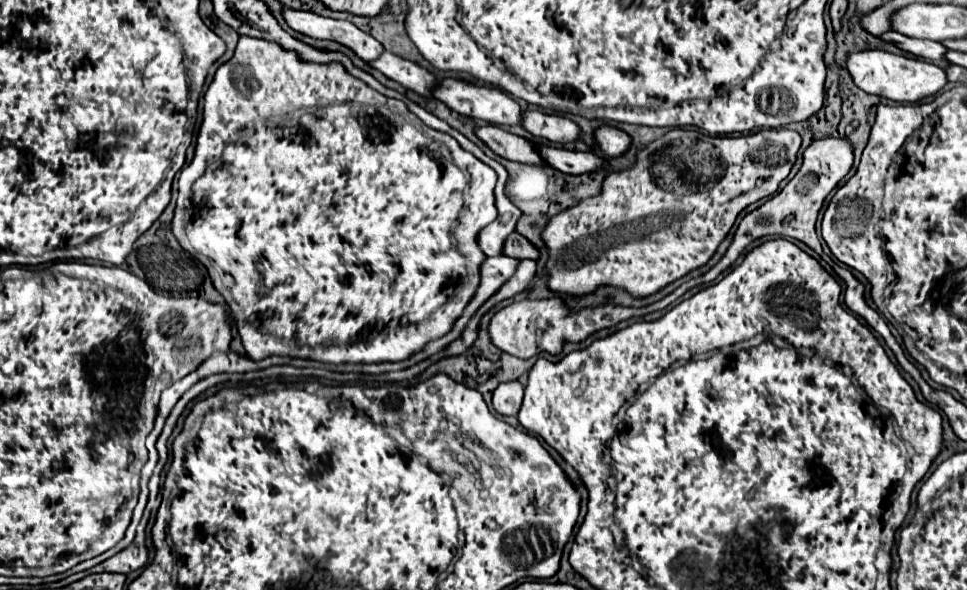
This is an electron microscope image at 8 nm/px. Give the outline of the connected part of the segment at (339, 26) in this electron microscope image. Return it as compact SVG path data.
M285 8L283 16L293 30L319 38L319 40L341 42L343 46L351 48L359 58L363 58L367 62L371 62L383 54L381 42L377 42L375 38L371 38L369 34L365 34L351 22L333 20L333 18L325 18L315 12L309 12L309 10L291 10L291 8Z

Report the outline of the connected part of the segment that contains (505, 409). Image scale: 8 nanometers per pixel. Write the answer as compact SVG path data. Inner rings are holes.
M519 382L499 384L493 392L493 408L501 416L517 416L523 400L523 386Z

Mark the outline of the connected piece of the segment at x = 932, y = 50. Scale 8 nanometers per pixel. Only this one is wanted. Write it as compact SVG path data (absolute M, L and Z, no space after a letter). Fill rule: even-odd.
M887 32L881 36L885 42L893 42L897 48L917 56L917 58L925 58L925 60L943 60L945 54L949 52L941 42L927 42L927 40L919 40L919 38L907 38L905 34L899 32Z

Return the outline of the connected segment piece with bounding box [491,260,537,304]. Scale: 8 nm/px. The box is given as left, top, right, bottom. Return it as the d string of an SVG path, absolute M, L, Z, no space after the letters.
M521 260L519 270L513 274L513 278L507 282L507 286L503 286L503 290L499 290L499 294L491 296L491 300L497 300L497 304L499 304L503 300L513 298L515 294L523 292L533 282L535 274L537 274L537 262L535 260Z

